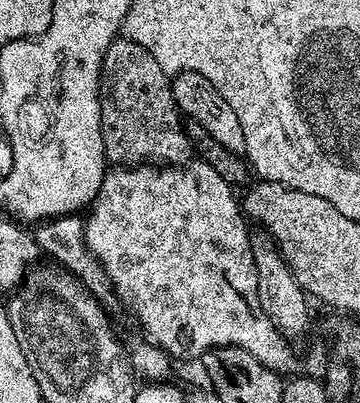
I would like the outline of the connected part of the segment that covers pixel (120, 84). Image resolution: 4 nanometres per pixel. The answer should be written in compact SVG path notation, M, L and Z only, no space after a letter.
M123 36L106 48L100 69L100 127L104 157L109 163L127 168L193 161L194 151L172 95L170 75L158 68L158 60L142 44L134 44Z

